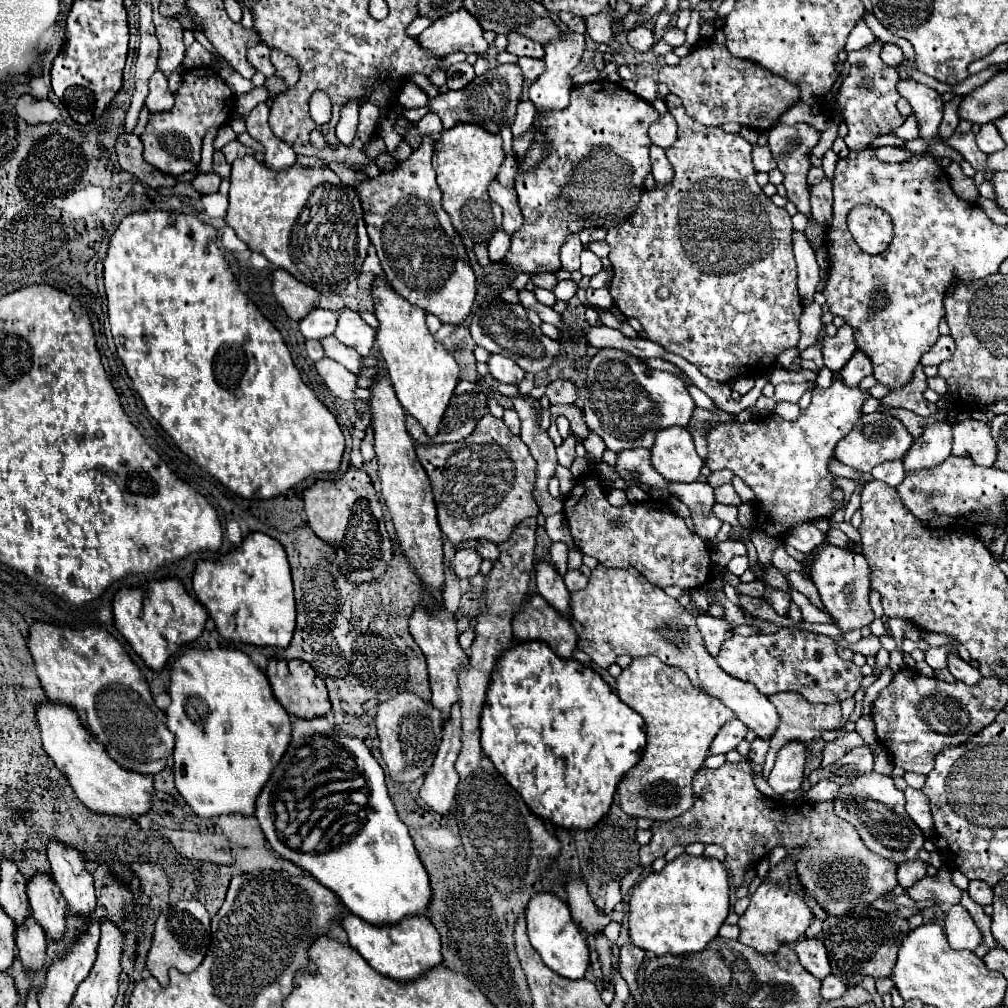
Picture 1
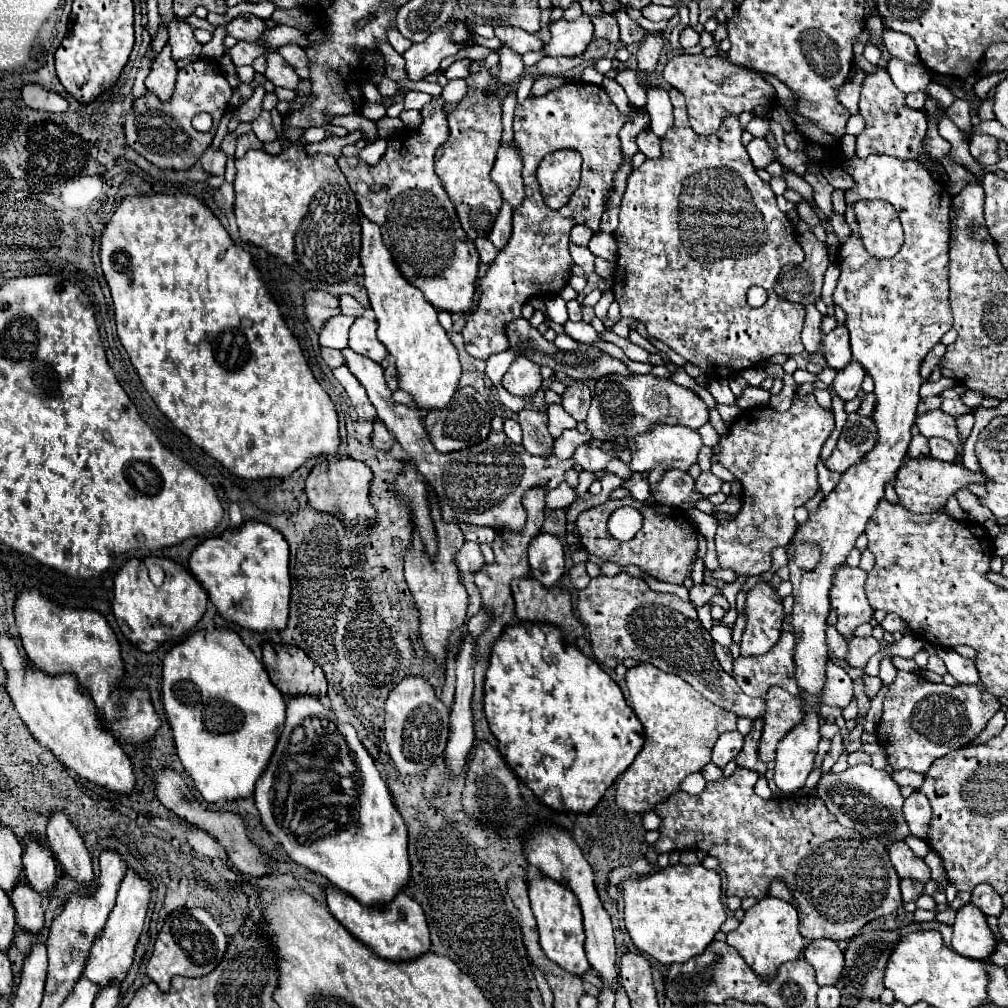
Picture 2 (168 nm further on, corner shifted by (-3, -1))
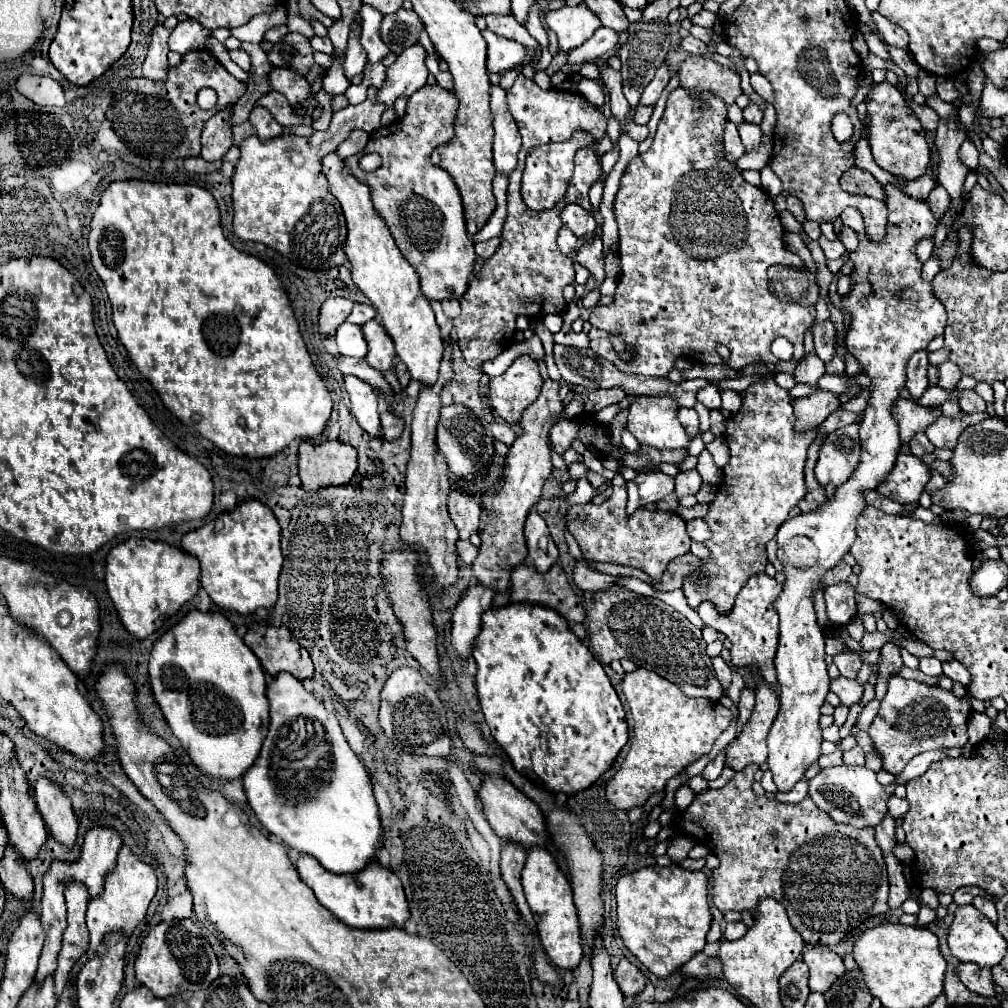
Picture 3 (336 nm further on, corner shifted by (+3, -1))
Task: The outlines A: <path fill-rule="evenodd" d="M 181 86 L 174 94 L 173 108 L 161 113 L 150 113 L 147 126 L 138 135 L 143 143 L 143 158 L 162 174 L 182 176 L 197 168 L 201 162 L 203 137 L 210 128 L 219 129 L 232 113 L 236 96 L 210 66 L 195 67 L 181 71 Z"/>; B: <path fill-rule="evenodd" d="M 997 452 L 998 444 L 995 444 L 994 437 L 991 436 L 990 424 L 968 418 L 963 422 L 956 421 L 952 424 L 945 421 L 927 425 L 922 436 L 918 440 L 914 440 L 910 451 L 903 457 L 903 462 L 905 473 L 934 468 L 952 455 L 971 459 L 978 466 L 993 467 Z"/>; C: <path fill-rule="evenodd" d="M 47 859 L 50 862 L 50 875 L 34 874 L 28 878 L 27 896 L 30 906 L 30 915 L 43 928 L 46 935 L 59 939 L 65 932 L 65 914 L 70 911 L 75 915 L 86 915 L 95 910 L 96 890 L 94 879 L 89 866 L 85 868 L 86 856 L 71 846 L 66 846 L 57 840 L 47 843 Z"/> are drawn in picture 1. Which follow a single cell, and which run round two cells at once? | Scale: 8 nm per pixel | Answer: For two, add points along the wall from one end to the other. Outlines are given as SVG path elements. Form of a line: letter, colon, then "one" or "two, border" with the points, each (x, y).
A: one
B: two, border (950, 424), (950, 451), (952, 454)
C: two, border (50, 874), (65, 900), (68, 910)

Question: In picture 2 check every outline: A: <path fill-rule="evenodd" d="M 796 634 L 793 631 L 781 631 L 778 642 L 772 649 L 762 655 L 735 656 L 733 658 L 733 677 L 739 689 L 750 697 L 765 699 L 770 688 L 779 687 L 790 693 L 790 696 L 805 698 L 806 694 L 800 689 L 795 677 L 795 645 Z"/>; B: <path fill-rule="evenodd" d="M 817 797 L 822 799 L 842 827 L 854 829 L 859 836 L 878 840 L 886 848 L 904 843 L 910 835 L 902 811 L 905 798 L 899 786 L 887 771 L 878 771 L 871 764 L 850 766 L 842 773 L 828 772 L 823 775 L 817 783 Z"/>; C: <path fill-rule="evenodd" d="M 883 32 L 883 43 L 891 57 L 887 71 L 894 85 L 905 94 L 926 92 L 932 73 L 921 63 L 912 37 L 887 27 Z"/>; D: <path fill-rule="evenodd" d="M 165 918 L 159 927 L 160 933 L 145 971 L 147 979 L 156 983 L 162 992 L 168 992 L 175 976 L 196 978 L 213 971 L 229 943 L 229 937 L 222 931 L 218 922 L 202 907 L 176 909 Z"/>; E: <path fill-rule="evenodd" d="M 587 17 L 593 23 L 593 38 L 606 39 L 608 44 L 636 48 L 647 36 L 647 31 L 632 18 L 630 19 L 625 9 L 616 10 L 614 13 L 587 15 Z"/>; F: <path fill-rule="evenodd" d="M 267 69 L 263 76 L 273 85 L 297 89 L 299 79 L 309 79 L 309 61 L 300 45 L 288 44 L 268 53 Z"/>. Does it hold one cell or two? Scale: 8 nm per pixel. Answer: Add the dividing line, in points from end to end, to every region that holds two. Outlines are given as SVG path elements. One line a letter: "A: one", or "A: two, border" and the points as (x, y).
A: one
B: one
C: two, border (891, 58), (906, 61), (920, 63)
D: one
E: two, border (614, 13), (618, 29), (620, 44)
F: two, border (277, 50), (289, 64), (299, 78)

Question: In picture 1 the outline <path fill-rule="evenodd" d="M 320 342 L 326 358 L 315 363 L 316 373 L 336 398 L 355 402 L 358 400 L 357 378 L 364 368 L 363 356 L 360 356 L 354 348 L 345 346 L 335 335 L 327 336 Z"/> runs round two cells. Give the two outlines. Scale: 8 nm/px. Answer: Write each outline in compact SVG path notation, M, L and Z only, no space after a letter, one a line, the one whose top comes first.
M335 335L327 336L320 340L326 357L329 357L342 366L347 368L347 371L356 374L359 377L361 369L364 368L363 356L359 355L354 348L345 346Z
M329 357L322 358L315 363L316 373L320 375L322 381L328 386L328 390L333 393L336 398L347 400L347 402L355 402L358 400L356 391L358 388L356 374L347 371L347 368Z

